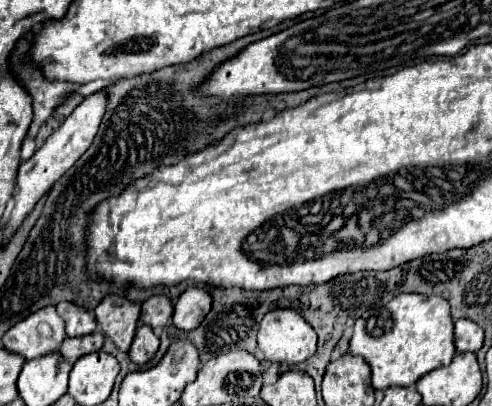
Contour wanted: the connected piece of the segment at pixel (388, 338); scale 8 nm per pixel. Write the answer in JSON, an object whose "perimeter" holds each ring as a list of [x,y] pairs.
{"perimeter":[[[398,294],[384,310],[366,312],[356,320],[350,354],[366,358],[370,364],[372,388],[386,390],[390,386],[410,386],[426,372],[452,362],[456,352],[452,330],[450,306],[442,296]]]}

